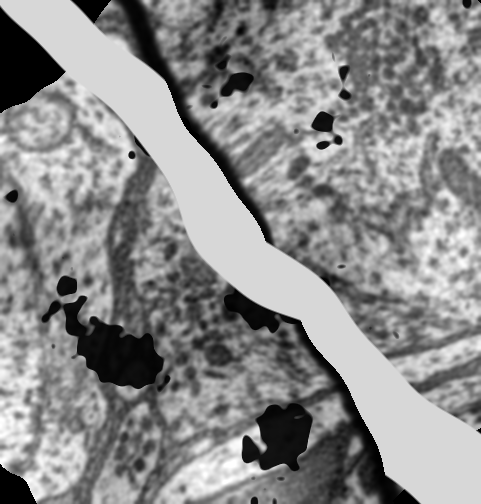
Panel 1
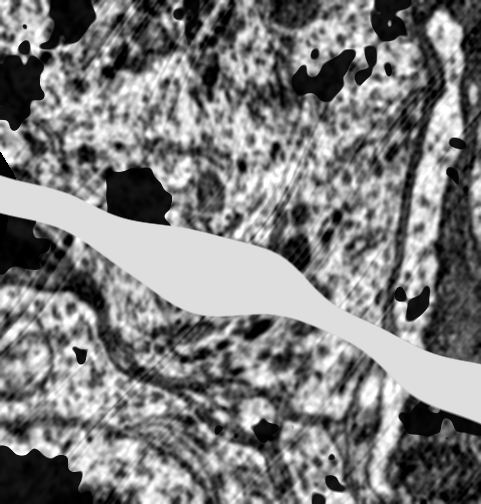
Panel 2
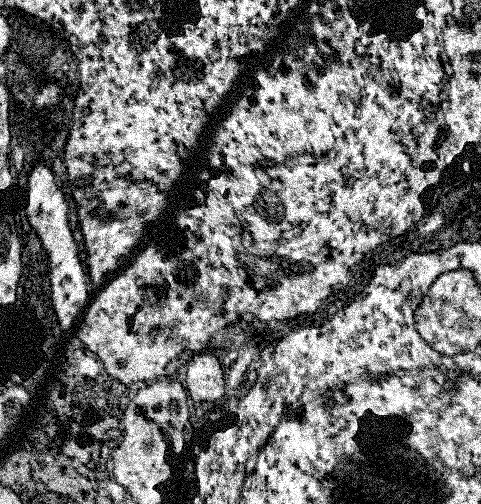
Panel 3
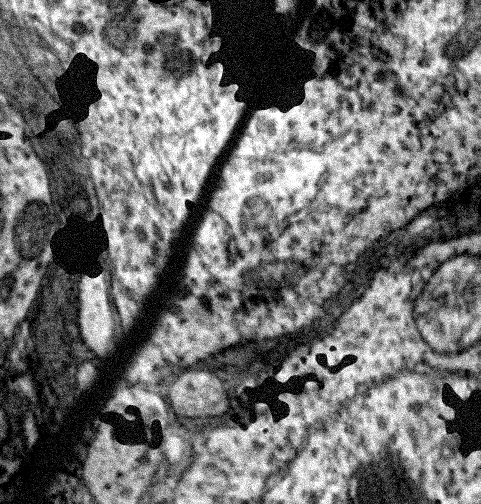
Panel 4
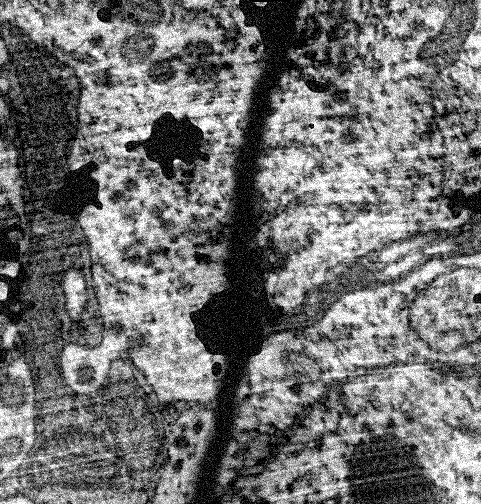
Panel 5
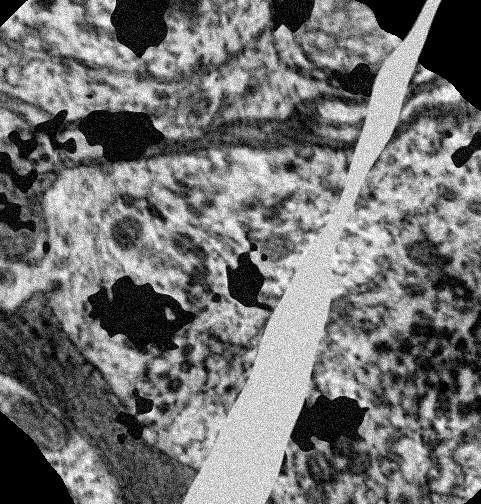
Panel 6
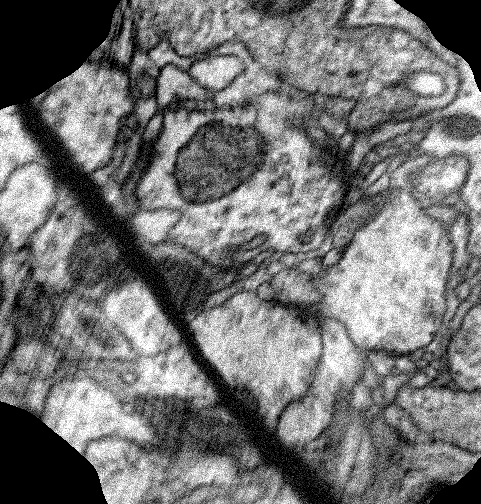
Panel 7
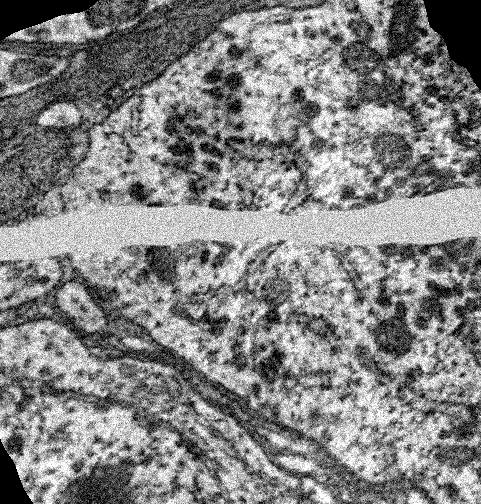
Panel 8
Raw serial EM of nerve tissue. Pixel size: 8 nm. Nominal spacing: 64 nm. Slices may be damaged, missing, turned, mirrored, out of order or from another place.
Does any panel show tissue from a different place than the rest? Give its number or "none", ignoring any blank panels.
7

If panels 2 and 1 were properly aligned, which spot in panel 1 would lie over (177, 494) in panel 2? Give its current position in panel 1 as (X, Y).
(21, 393)

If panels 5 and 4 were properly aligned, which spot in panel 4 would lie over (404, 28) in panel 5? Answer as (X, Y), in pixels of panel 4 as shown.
(418, 25)

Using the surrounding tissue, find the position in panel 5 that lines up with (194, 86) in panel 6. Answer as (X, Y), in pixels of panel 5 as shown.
(321, 382)

